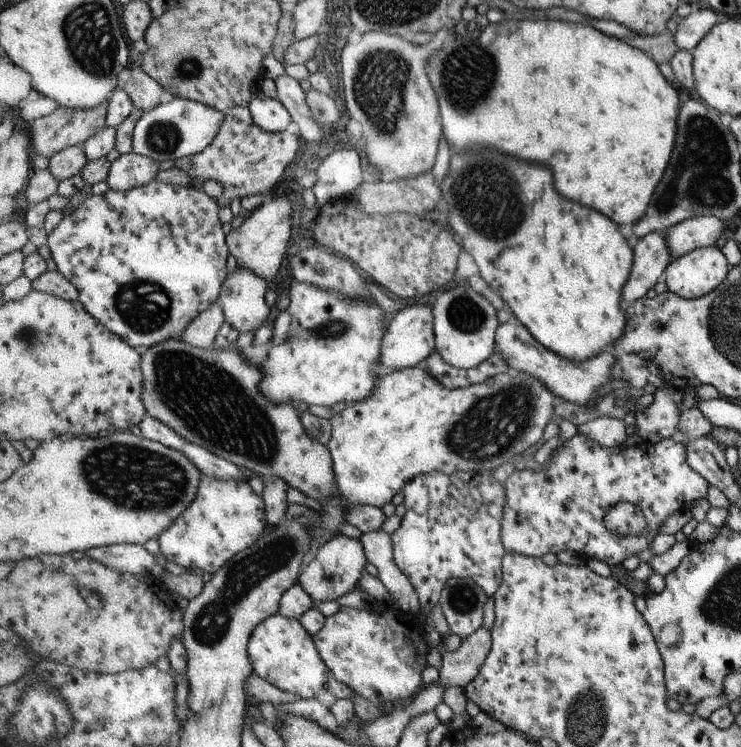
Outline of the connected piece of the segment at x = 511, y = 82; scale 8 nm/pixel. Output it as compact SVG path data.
M501 20L488 23L486 28L477 30L473 26L469 31L458 36L454 34L449 40L440 43L439 49L430 59L429 78L437 93L440 103L442 124L451 152L457 153L470 148L490 146L498 152L514 154L526 162L540 162L554 170L554 186L558 192L574 202L582 202L584 206L594 206L594 210L602 210L608 218L620 224L635 224L645 216L646 209L652 203L652 196L660 184L664 168L668 166L674 140L676 140L676 114L680 108L678 92L668 84L662 76L660 66L645 51L632 47L625 40L609 36L585 24L572 22L554 22L554 20Z

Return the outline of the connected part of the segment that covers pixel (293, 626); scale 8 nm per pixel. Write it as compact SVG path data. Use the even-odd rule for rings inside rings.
M280 613L265 618L250 637L249 655L255 674L280 690L299 694L300 698L315 697L324 702L331 701L324 690L328 667L313 642L313 635L298 619L288 618Z

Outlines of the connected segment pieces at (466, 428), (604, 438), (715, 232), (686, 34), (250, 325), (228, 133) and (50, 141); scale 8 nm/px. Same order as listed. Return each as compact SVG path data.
M426 360L413 367L406 367L405 369L396 369L390 372L385 372L380 375L377 380L377 385L374 387L373 393L365 400L351 405L348 405L340 413L333 415L329 420L331 422L331 437L327 442L327 446L333 451L334 459L334 474L336 475L337 488L333 492L333 496L324 503L321 503L326 511L325 514L320 515L320 524L314 526L307 524L310 532L312 530L336 530L338 534L339 526L344 521L348 522L348 512L350 505L372 505L376 508L381 508L384 504L391 502L395 494L398 494L408 482L414 480L416 476L422 476L434 471L438 471L447 475L456 472L470 472L470 471L492 471L498 466L509 461L517 461L520 459L522 452L530 446L534 446L536 442L542 440L544 428L548 426L549 422L556 420L554 415L554 401L558 398L541 380L530 376L526 372L510 370L508 373L497 374L488 381L484 381L475 385L467 387L458 387L449 389L446 388L437 378L434 378L427 369Z
M602 416L577 427L578 433L584 433L598 444L605 447L624 445L626 438L631 434L628 426L622 419Z
M702 215L682 221L664 232L672 254L671 260L674 260L698 247L716 244L724 232L724 221L712 215Z
M693 4L692 7L690 16L678 20L678 26L674 34L674 42L676 42L678 51L694 51L718 22L717 13L712 9L703 4Z
M237 267L229 274L220 304L227 320L239 333L250 332L265 324L270 312L264 300L268 290L266 282L265 278L246 267Z
M234 107L229 110L221 133L204 152L193 157L184 157L176 161L176 167L188 172L196 186L203 187L210 180L220 181L225 186L225 196L216 199L228 212L230 201L244 196L266 196L272 187L280 181L289 167L294 167L298 154L298 138L283 130L269 133L253 121L248 107Z
M106 101L93 109L67 109L61 106L54 114L28 124L33 138L34 154L48 156L52 160L55 154L61 153L64 149L84 145L107 127L110 105L111 101Z

